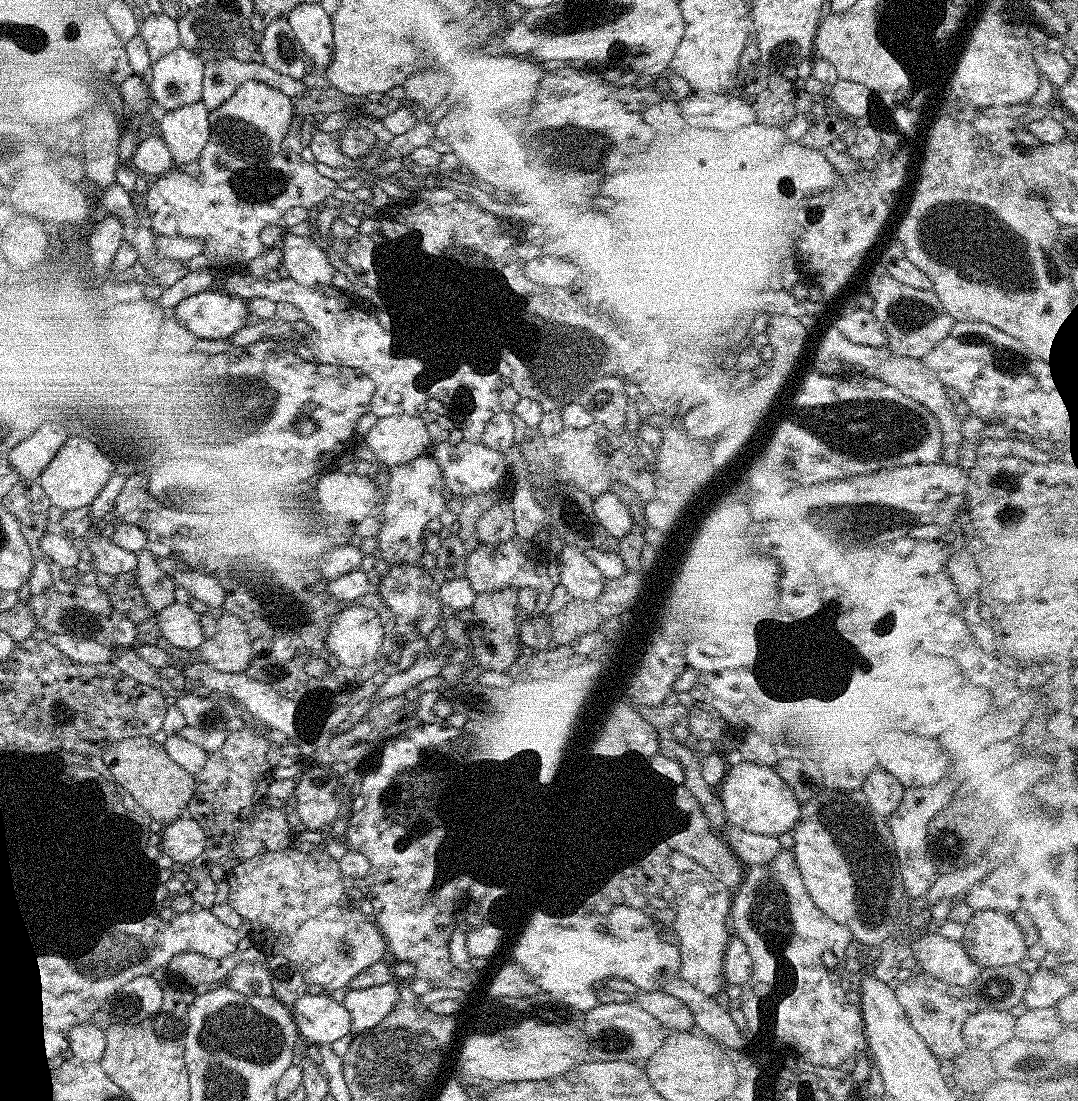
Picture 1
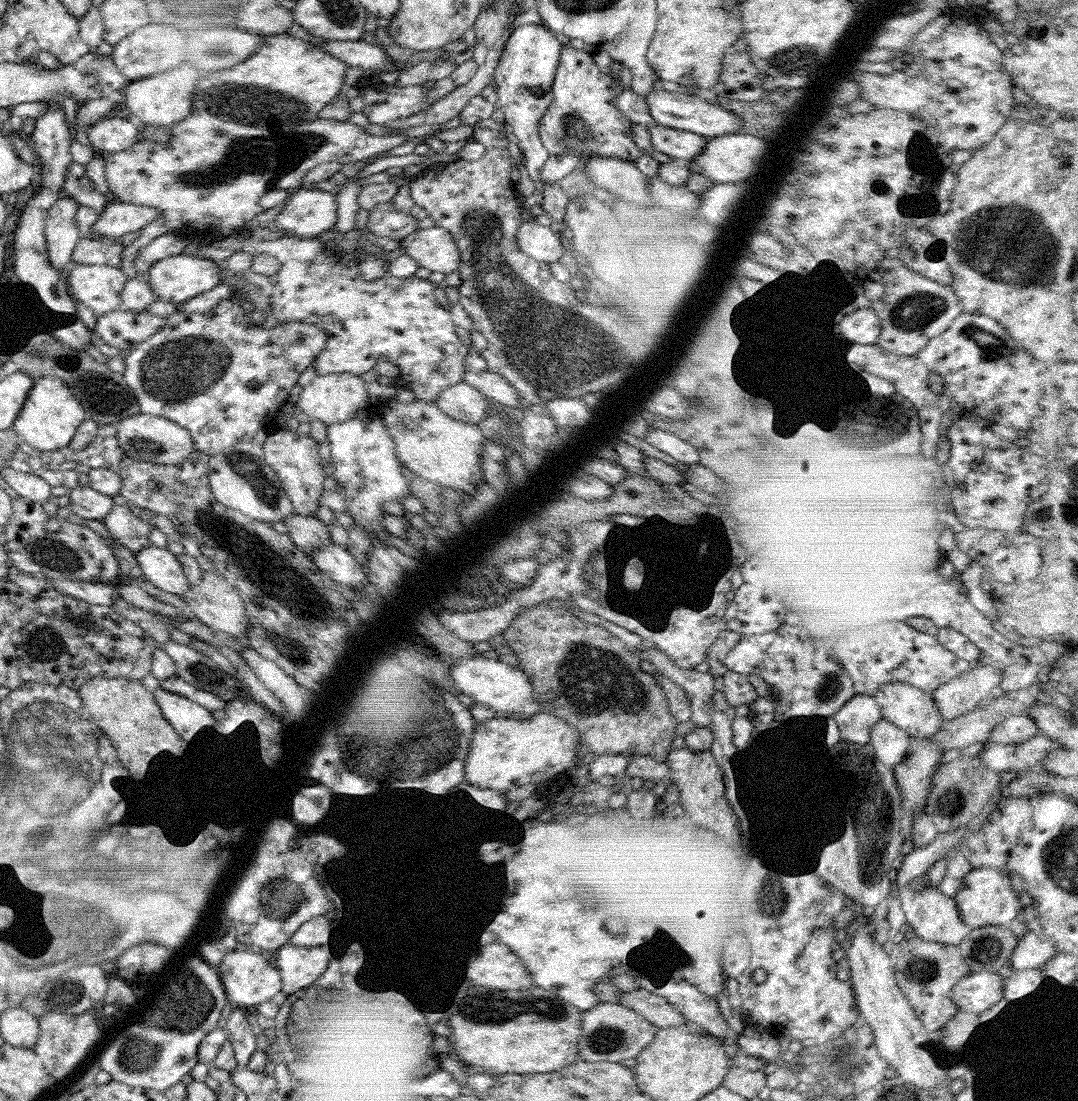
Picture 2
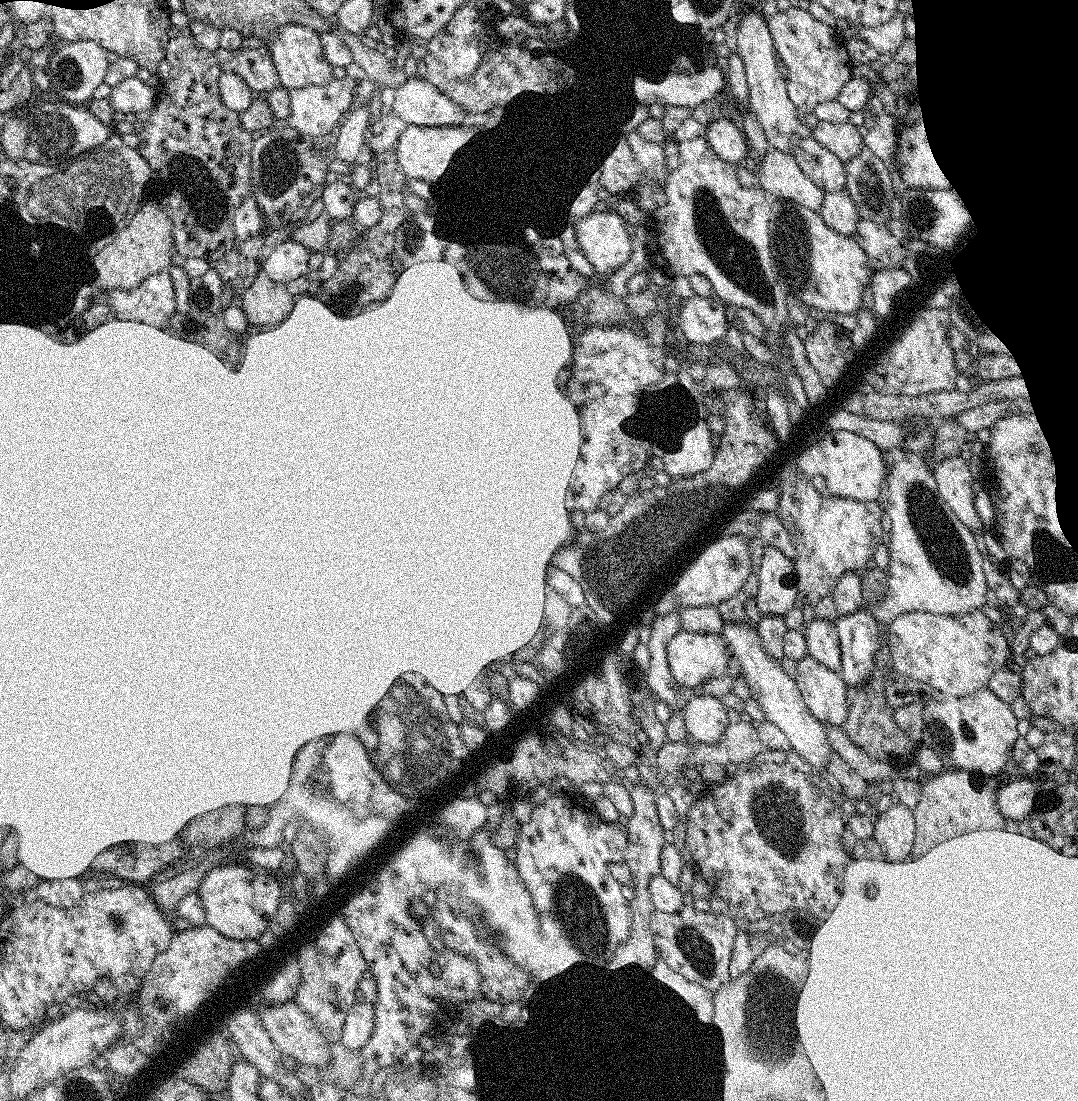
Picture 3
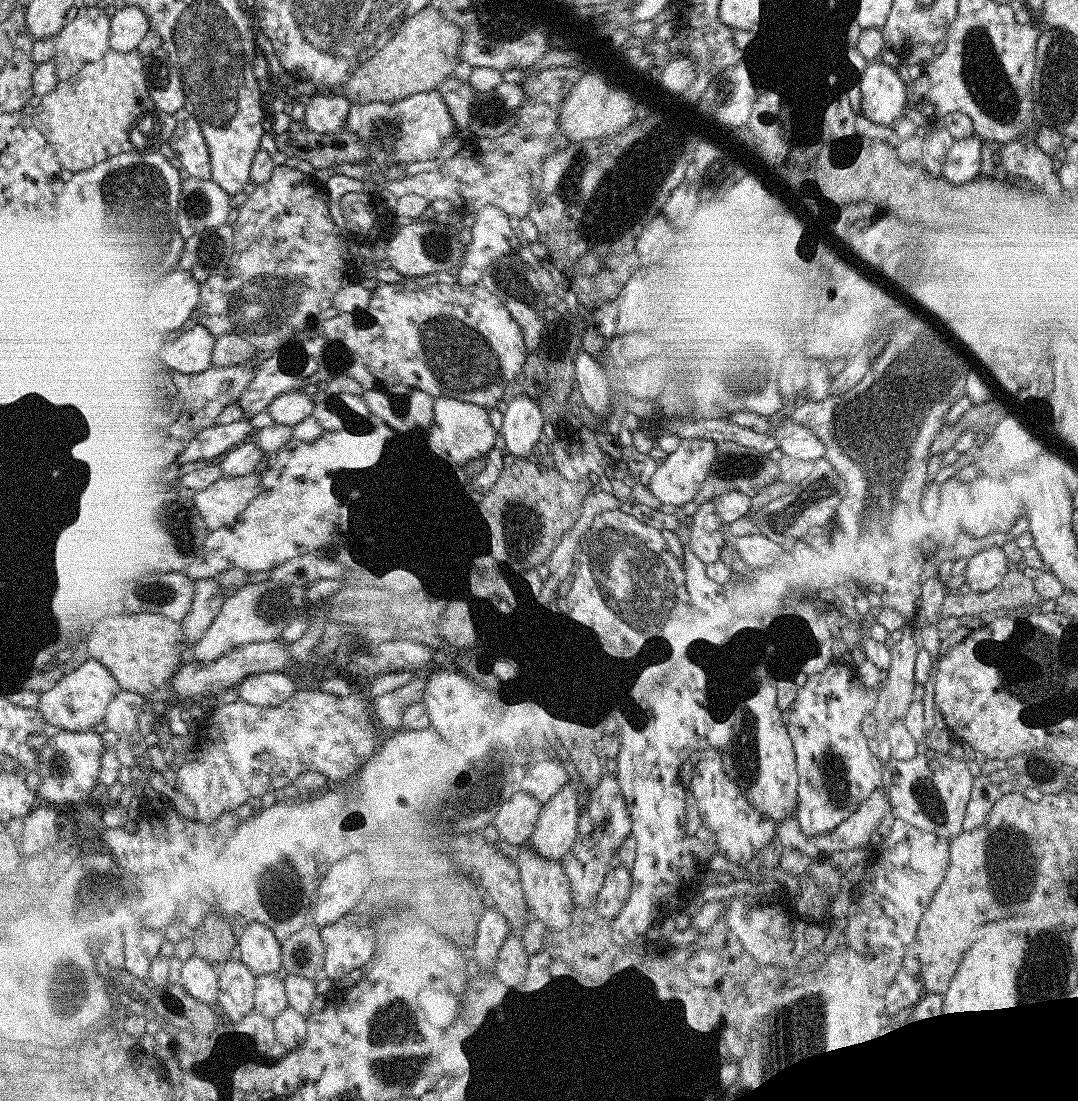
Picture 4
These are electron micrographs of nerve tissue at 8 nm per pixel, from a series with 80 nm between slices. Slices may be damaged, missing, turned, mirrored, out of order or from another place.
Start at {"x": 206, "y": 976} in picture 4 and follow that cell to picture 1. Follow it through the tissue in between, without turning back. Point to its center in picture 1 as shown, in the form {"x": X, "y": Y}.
{"x": 1005, "y": 1094}

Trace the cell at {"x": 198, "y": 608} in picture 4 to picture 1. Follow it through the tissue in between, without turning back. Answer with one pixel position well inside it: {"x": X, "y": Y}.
{"x": 673, "y": 1012}

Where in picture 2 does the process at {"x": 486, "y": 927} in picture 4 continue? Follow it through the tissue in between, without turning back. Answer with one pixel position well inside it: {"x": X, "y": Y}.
{"x": 1000, "y": 757}

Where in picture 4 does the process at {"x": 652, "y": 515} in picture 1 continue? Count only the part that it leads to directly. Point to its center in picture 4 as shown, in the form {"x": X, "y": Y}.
{"x": 755, "y": 551}

